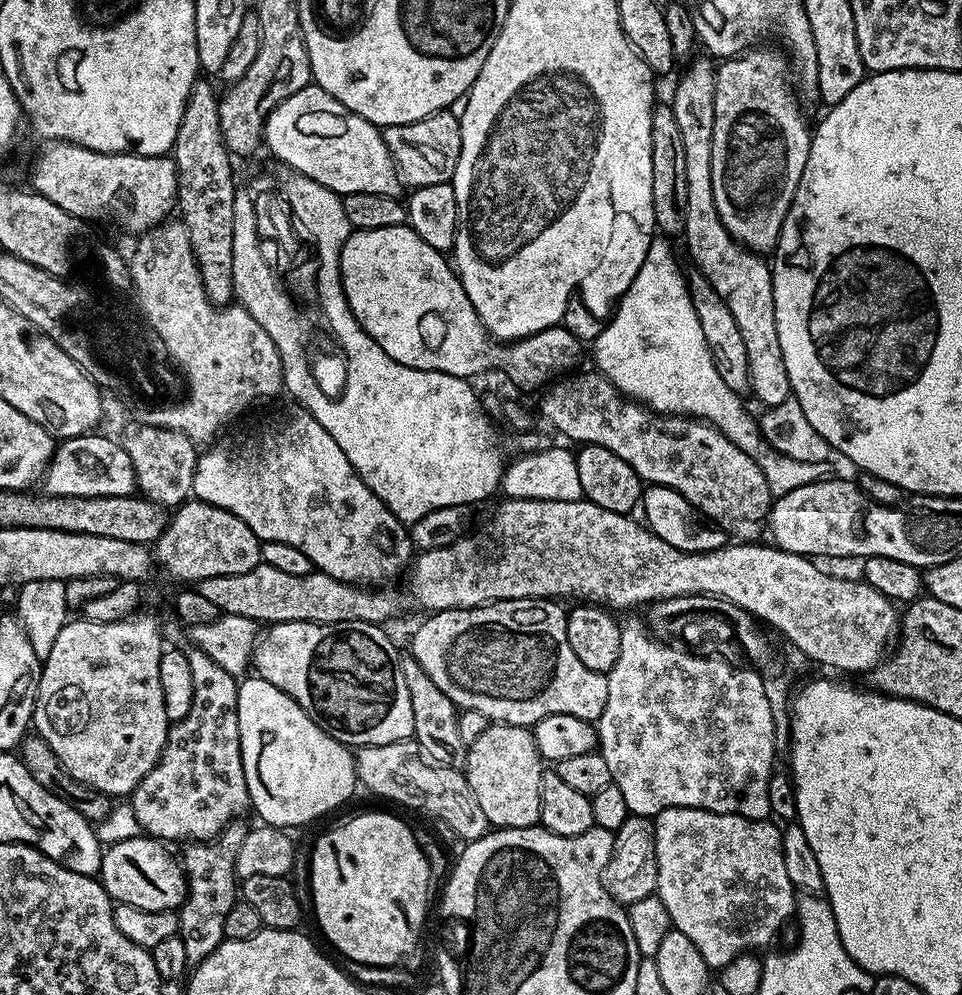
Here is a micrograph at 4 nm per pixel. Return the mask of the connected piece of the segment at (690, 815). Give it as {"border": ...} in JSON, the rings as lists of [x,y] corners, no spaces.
{"border":[[[663,808],[654,817],[652,829],[654,830],[654,850],[658,860],[658,882],[656,883],[655,895],[660,897],[662,906],[666,906],[666,914],[670,914],[673,929],[686,934],[686,938],[690,938],[690,942],[694,942],[698,954],[702,954],[702,958],[706,958],[709,969],[722,970],[742,953],[755,953],[760,950],[756,948],[766,947],[775,938],[776,931],[787,920],[793,919],[798,892],[792,887],[790,878],[786,874],[786,862],[782,859],[782,832],[779,827],[776,829],[775,826],[777,827],[771,819],[751,820],[750,818],[742,818],[738,814],[718,814],[701,808]]]}

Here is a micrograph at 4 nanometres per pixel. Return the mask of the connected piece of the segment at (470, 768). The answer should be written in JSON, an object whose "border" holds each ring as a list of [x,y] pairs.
{"border":[[[492,722],[485,732],[476,736],[476,741],[468,744],[468,759],[464,761],[463,774],[468,780],[482,814],[486,814],[489,825],[498,828],[535,828],[540,824],[540,787],[546,771],[545,761],[540,759],[540,751],[528,728],[519,728],[517,724]]]}

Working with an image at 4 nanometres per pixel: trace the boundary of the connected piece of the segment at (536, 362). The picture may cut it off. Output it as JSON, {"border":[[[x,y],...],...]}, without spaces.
{"border":[[[407,223],[386,226],[382,230],[353,231],[346,246],[342,246],[340,277],[348,308],[362,330],[374,338],[374,342],[378,342],[378,346],[382,346],[382,350],[394,358],[394,362],[402,362],[402,366],[465,378],[473,378],[479,372],[488,372],[491,368],[501,368],[514,387],[519,390],[537,390],[571,373],[580,360],[582,342],[563,326],[547,328],[525,340],[505,344],[493,340],[482,326],[470,298],[466,298],[466,290],[449,257],[434,250],[434,246],[422,242],[422,238],[418,238],[418,234],[414,234]]]}

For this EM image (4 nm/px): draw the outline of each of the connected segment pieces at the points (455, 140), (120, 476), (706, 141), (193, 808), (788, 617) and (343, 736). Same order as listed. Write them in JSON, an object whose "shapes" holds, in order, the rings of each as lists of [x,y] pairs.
{"shapes":[[[[452,110],[436,112],[409,124],[395,124],[383,129],[384,142],[392,155],[396,174],[401,185],[409,189],[422,186],[438,186],[451,181],[458,166],[458,154],[462,146],[462,134],[457,113]]],[[[96,435],[69,436],[55,445],[48,471],[42,477],[43,491],[47,495],[110,498],[131,496],[137,491],[134,466],[119,439]]],[[[700,54],[688,66],[670,97],[674,122],[678,122],[678,131],[682,134],[682,150],[686,153],[686,222],[682,240],[688,243],[688,252],[696,263],[693,265],[708,279],[710,286],[718,290],[718,298],[726,302],[730,314],[734,314],[734,322],[738,322],[738,330],[746,342],[746,358],[750,360],[748,387],[751,395],[756,395],[761,400],[761,405],[773,408],[778,406],[778,402],[789,400],[792,387],[786,374],[786,362],[782,358],[782,346],[778,342],[772,270],[769,261],[761,253],[751,252],[749,248],[739,244],[728,233],[726,226],[722,226],[722,218],[718,218],[712,181],[717,65],[707,55]]],[[[194,646],[187,649],[190,675],[194,677],[194,702],[186,718],[175,721],[168,729],[166,746],[150,774],[138,782],[130,803],[134,818],[147,835],[161,841],[184,840],[183,842],[212,842],[223,832],[226,825],[239,821],[250,808],[246,774],[242,766],[242,750],[238,734],[238,680],[226,674],[218,662],[206,658],[202,650]]],[[[504,498],[501,501],[477,532],[469,531],[450,546],[420,552],[411,561],[406,572],[408,592],[418,607],[425,608],[425,613],[477,608],[496,600],[564,598],[560,596],[584,596],[580,598],[612,610],[632,608],[635,604],[648,606],[657,600],[679,596],[714,596],[717,601],[738,606],[757,621],[777,628],[793,644],[791,647],[811,663],[813,660],[840,672],[861,674],[885,659],[897,635],[897,605],[874,590],[874,586],[860,578],[843,580],[840,576],[831,576],[816,565],[819,563],[815,559],[787,552],[771,543],[729,542],[713,552],[683,552],[670,546],[670,542],[662,542],[662,538],[654,535],[639,519],[631,520],[633,517],[623,512],[602,510],[602,506],[589,500]]],[[[282,622],[273,624],[269,632],[259,637],[250,657],[255,675],[278,686],[326,734],[349,746],[382,746],[399,740],[413,739],[414,710],[410,710],[410,690],[406,690],[406,678],[402,678],[398,663],[398,651],[379,624],[370,622]]]]}

